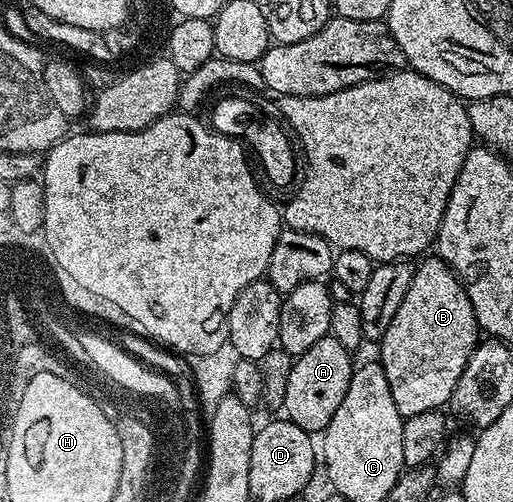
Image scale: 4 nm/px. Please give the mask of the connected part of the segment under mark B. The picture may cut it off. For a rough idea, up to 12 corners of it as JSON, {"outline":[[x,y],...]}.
{"outline":[[421,260],[380,340],[404,417],[445,408],[480,342],[444,260]]}

